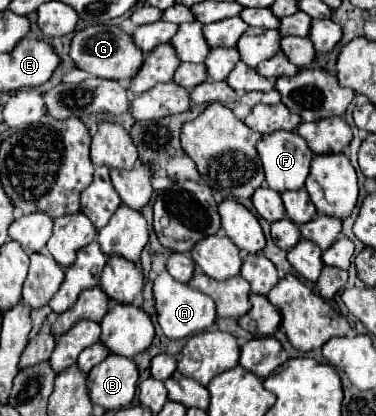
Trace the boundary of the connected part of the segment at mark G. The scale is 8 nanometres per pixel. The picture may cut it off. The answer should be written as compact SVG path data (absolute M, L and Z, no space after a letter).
M97 24L85 30L79 30L71 40L69 56L75 60L77 68L87 70L91 76L119 80L119 86L127 89L135 72L139 72L145 60L145 54L139 52L139 48L135 48L131 34L123 32L119 26L113 26L113 24Z

